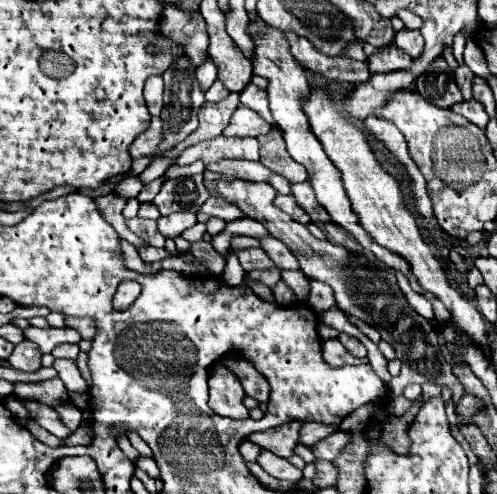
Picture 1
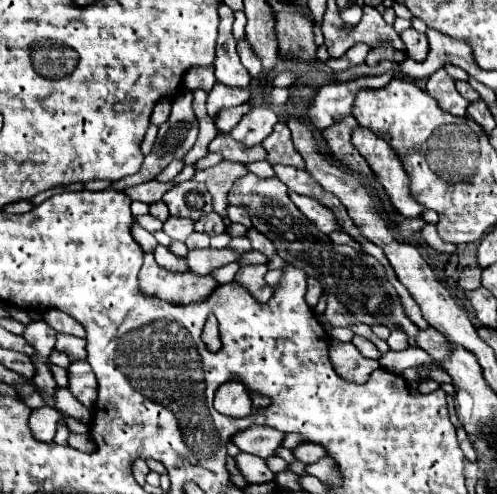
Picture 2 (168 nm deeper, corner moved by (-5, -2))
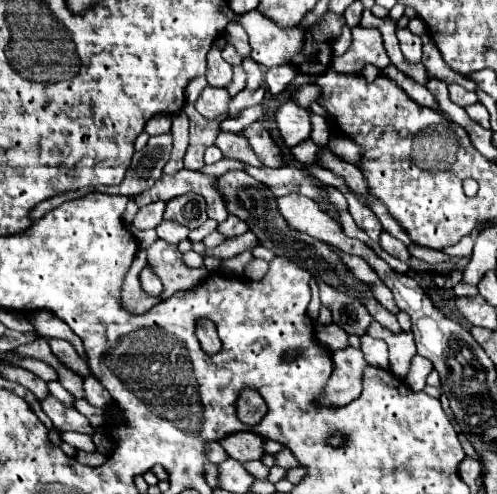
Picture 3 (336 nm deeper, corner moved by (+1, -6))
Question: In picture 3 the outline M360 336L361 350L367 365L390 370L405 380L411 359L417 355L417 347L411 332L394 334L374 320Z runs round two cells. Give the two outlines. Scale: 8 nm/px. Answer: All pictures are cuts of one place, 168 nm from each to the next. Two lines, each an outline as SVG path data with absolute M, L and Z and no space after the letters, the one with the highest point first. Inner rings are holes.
M374 320L368 326L365 334L377 339L383 339L388 344L389 370L394 375L400 377L400 379L405 380L408 375L411 359L417 355L417 347L411 332L394 334Z
M360 333L361 350L367 365L389 370L389 348L383 339L370 337L365 333Z

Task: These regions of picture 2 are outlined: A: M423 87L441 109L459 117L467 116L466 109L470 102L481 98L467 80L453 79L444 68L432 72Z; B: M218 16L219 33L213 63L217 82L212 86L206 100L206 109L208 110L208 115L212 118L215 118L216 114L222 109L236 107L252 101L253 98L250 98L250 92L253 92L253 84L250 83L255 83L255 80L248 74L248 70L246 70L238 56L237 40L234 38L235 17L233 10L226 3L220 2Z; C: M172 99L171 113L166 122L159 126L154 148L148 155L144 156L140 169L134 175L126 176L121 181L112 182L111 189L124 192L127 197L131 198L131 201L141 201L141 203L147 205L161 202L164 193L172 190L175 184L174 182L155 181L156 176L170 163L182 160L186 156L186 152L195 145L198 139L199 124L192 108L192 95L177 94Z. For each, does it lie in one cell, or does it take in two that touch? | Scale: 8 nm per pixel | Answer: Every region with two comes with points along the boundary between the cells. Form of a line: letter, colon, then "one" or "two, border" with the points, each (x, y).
A: two, border (455, 80), (455, 88), (469, 102)
B: two, border (217, 82), (232, 87), (251, 88)
C: two, border (154, 180), (140, 182), (123, 191)

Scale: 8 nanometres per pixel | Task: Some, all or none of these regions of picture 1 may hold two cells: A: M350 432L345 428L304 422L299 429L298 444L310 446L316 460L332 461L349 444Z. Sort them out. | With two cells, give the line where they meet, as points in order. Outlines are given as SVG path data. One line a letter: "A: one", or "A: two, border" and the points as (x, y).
A: two, border (337, 427), (320, 440), (309, 445)

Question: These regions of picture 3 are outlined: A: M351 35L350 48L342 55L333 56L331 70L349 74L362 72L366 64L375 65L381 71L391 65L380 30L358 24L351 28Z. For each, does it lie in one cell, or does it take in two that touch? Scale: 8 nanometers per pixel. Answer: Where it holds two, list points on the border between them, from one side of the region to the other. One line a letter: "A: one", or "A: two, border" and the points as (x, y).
A: one

